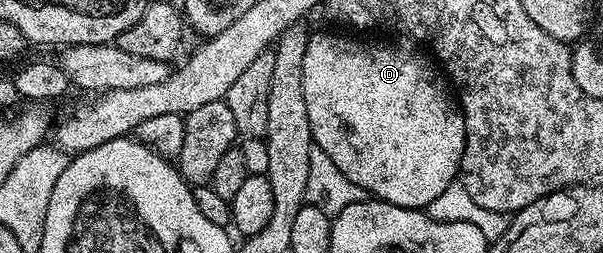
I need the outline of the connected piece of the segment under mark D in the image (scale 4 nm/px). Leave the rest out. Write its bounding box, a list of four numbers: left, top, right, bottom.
[305,34,465,212]

